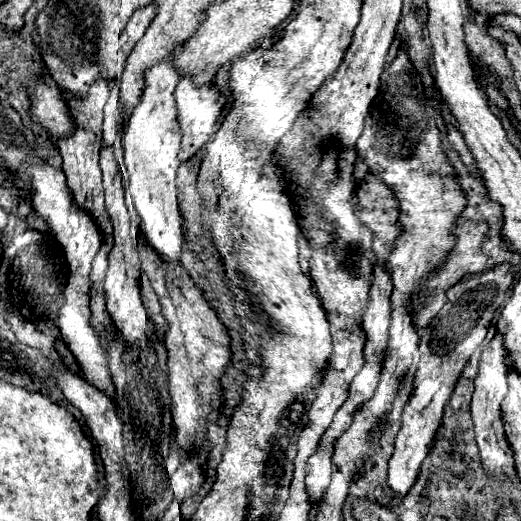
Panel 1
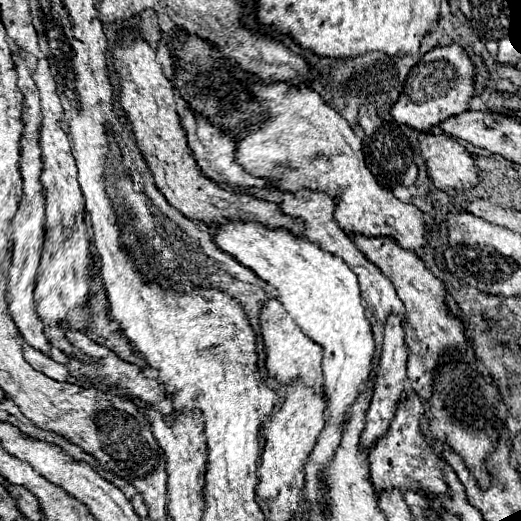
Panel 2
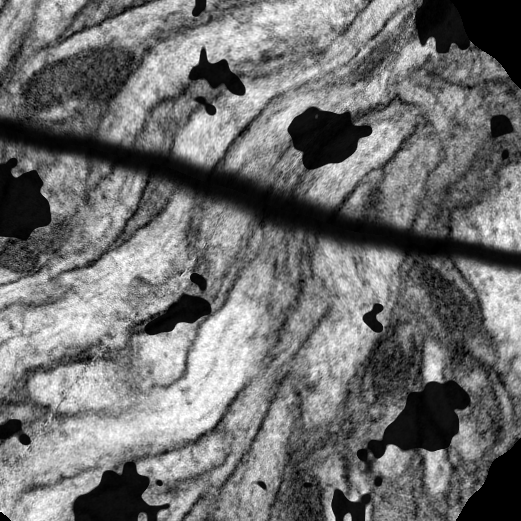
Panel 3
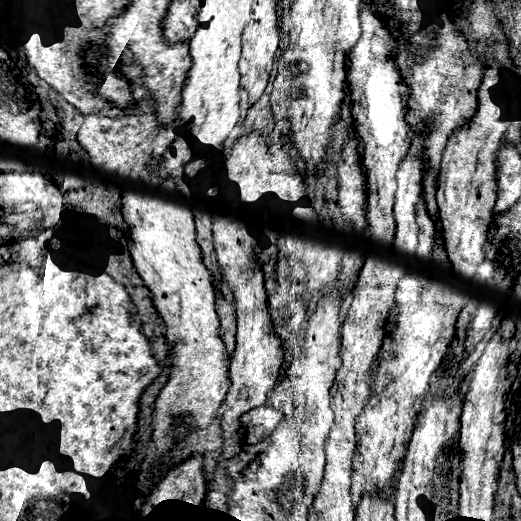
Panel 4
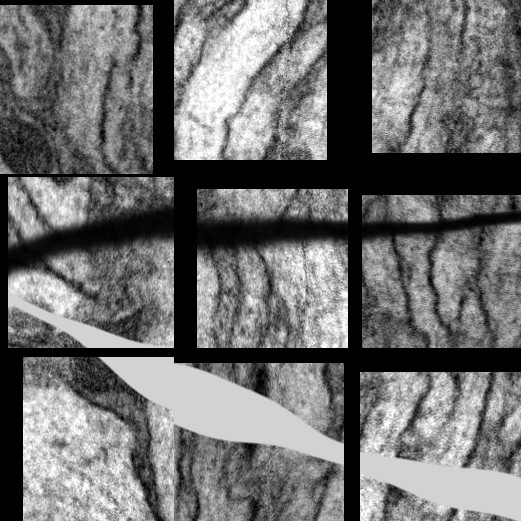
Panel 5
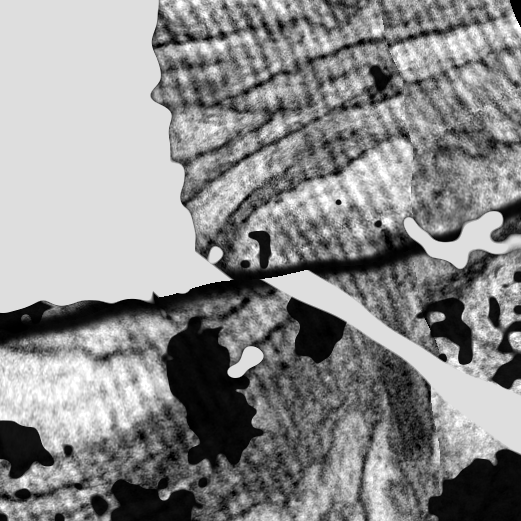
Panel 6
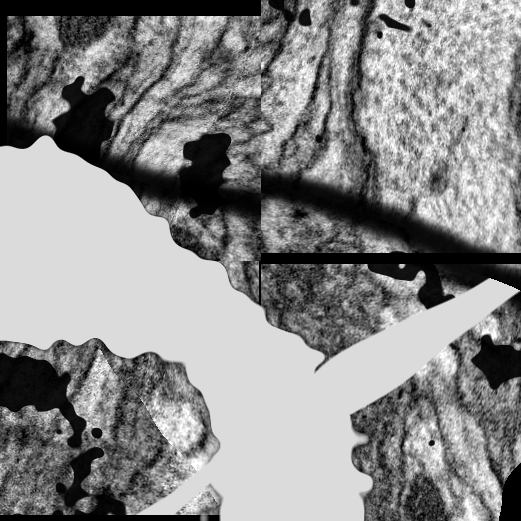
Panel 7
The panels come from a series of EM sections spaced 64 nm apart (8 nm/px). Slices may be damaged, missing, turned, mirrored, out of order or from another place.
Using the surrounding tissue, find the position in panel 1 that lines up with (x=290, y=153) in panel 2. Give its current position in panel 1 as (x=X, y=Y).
(x=116, y=332)

